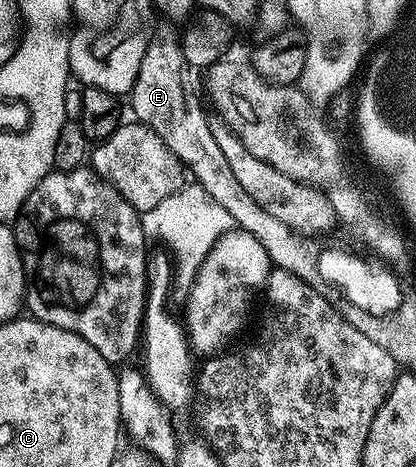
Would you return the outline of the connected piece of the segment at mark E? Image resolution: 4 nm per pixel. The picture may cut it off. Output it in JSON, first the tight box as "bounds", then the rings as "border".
{"bounds":[128,39,328,292],"border":[[[154,39],[146,43],[140,61],[140,71],[136,73],[134,88],[130,91],[128,102],[134,110],[133,118],[137,122],[150,127],[168,145],[168,149],[187,172],[194,174],[193,182],[207,194],[212,201],[222,205],[231,214],[235,224],[241,230],[252,233],[260,245],[264,245],[264,253],[268,253],[271,264],[279,271],[287,271],[303,279],[308,286],[320,292],[327,290],[328,281],[322,277],[318,268],[318,249],[307,238],[298,236],[288,229],[282,221],[272,217],[265,209],[260,209],[248,192],[236,181],[232,168],[228,165],[220,145],[216,145],[215,128],[210,127],[206,115],[202,111],[193,111],[186,100],[186,87],[182,84],[182,49],[177,42],[170,39]]]}

